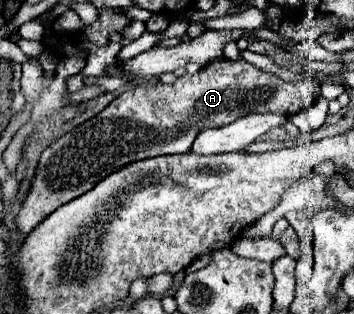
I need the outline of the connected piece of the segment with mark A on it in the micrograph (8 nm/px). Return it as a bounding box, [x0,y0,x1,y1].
[16,58,314,234]

